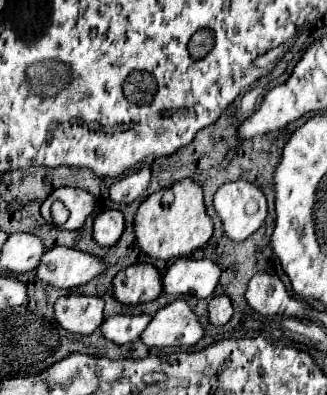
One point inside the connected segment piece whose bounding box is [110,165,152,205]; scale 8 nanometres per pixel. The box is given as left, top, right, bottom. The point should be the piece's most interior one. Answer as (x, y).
(128, 188)

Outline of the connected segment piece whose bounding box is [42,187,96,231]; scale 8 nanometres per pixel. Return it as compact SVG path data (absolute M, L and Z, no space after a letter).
M58 187L56 191L52 191L48 195L48 199L44 201L42 205L42 215L46 221L52 219L52 213L50 213L50 207L54 201L64 201L64 205L68 207L70 211L70 217L68 221L64 223L64 229L80 229L86 221L86 217L94 211L96 207L96 197L86 191L86 189L74 189L74 187Z

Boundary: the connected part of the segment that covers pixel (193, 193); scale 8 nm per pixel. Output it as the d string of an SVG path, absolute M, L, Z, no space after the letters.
M190 177L180 179L172 185L172 191L174 191L172 207L162 207L164 191L156 191L140 205L136 215L136 241L140 249L152 259L170 261L174 257L184 255L190 257L196 249L210 241L214 231L214 221L206 215L204 189L196 179Z

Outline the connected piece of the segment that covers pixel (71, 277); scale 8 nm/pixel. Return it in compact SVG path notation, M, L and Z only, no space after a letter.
M54 247L34 271L36 283L48 283L60 289L80 287L106 273L106 261L74 247Z

